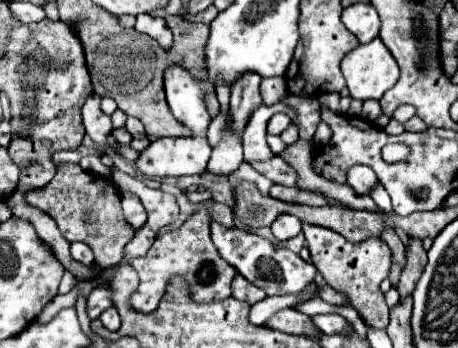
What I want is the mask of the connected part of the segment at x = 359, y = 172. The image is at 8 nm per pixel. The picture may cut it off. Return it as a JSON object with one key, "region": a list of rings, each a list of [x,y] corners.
{"region":[[[352,166],[348,170],[348,184],[358,192],[370,196],[376,188],[376,174],[368,166]]]}

